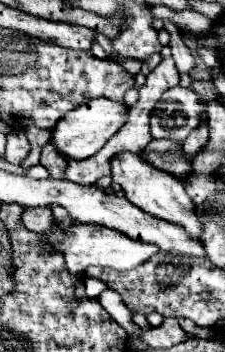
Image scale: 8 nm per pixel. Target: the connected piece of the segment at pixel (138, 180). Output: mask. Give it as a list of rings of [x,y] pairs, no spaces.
[[[121,152],[111,160],[111,180],[115,184],[119,184],[121,190],[125,192],[125,198],[131,204],[135,204],[137,208],[141,208],[143,212],[147,212],[159,220],[179,224],[187,230],[187,234],[193,234],[193,238],[199,238],[201,222],[197,222],[197,216],[193,214],[193,200],[187,196],[183,184],[175,176],[153,168],[137,154]]]

